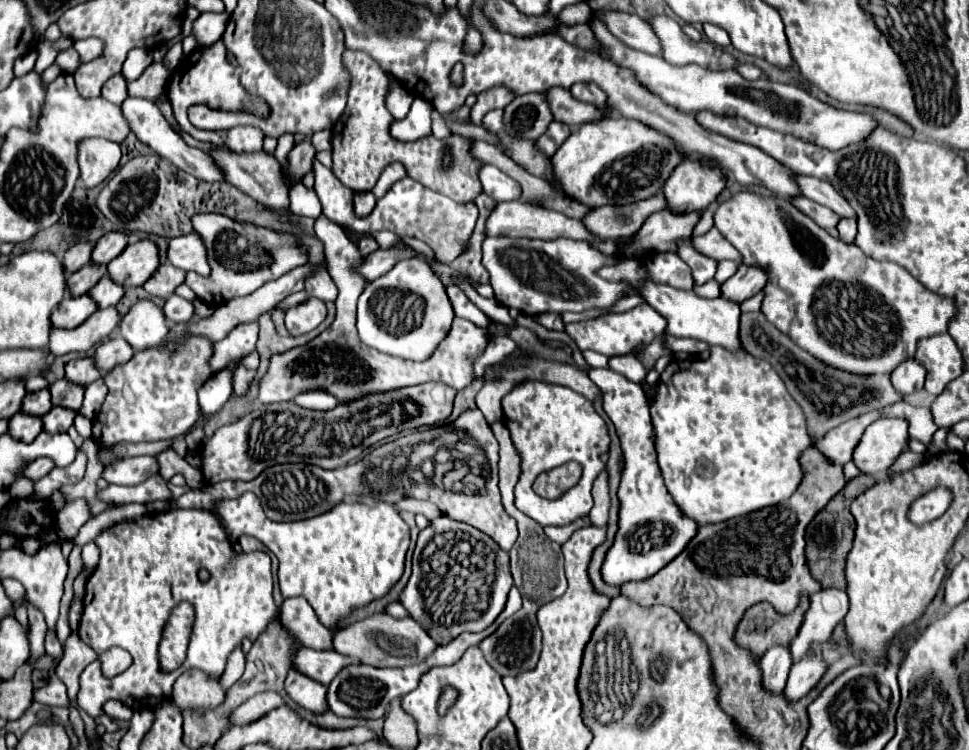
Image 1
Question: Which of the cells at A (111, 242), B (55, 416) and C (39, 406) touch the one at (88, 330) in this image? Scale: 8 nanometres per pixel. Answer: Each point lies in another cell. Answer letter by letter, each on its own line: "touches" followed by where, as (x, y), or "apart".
A: apart
B: apart
C: apart

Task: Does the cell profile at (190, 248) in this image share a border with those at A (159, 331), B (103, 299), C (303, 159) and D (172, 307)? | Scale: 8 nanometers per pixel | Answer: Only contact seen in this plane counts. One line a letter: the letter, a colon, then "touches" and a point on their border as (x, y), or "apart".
A: apart
B: apart
C: apart
D: apart

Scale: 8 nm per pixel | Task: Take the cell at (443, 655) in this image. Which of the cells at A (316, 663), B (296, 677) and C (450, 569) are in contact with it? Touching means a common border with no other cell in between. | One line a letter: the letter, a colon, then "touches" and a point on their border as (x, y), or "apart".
A: touches (341, 670)
B: touches (325, 698)
C: touches (482, 629)

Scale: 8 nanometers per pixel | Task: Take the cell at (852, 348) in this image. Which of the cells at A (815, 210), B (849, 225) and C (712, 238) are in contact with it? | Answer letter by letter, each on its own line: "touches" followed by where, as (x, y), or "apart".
A: touches (807, 215)
B: touches (845, 241)
C: touches (729, 242)

